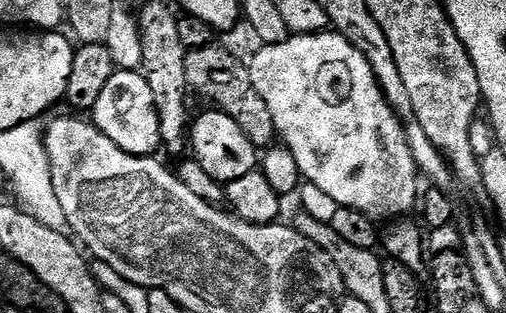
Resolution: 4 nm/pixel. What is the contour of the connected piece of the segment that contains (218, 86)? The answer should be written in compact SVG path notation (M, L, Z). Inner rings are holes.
M212 43L203 48L192 48L187 51L184 71L189 91L207 96L217 111L228 114L228 118L232 118L236 126L244 130L248 142L252 142L259 150L265 150L276 140L272 114L268 114L264 98L260 98L260 94L256 94L256 86L252 86L252 74L247 61L233 56L226 48L218 47L217 43Z

